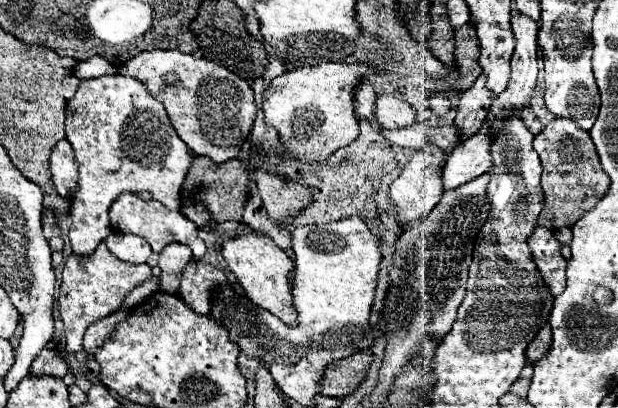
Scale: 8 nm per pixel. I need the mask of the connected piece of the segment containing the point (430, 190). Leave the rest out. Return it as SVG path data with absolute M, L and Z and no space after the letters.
M427 141L427 145L423 149L419 149L419 151L413 153L413 157L409 159L409 163L403 167L401 175L391 183L389 197L399 207L399 221L403 225L409 225L415 219L427 217L431 213L431 209L439 203L439 199L443 195L441 171L443 171L445 159L447 159L447 153L443 149L439 149L439 147L435 147L431 141Z

